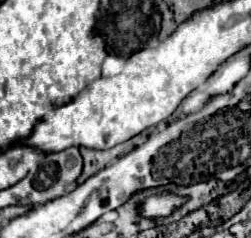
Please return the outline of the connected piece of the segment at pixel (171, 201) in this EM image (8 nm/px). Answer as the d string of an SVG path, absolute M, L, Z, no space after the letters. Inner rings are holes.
M162 193L162 195L154 195L154 197L144 199L140 203L140 209L142 209L144 217L160 217L160 215L172 213L182 203L184 203L182 197L176 197L176 195L170 195L170 193Z

